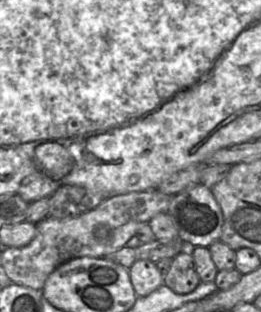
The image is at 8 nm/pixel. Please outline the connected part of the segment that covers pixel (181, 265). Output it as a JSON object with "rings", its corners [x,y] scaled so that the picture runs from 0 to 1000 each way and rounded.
{"rings":[[[693,808],[663,827],[628,910],[682,942],[736,936],[770,904],[736,811]]]}

